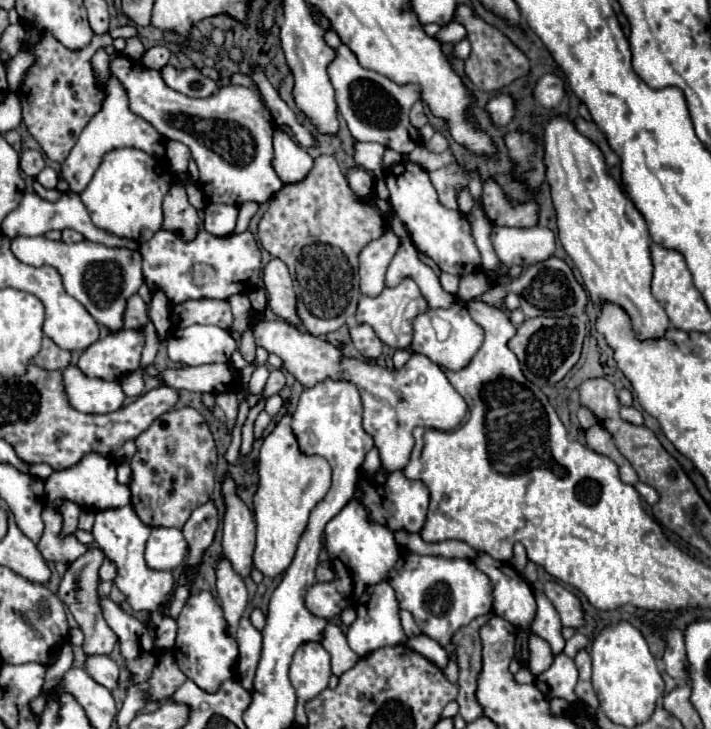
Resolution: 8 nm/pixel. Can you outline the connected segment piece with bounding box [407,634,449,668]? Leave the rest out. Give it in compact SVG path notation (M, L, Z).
M419 634L407 640L407 646L423 656L427 656L427 660L431 660L433 664L437 664L439 668L445 668L445 664L449 662L449 652L445 648L441 648L435 640Z

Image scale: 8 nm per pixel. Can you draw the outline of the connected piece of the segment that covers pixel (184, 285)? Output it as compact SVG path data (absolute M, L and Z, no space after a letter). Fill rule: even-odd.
M201 228L193 242L183 242L173 232L159 230L149 242L139 248L143 256L143 274L151 290L161 288L171 304L193 298L227 300L233 294L249 292L259 284L261 250L249 230L237 236L217 238Z

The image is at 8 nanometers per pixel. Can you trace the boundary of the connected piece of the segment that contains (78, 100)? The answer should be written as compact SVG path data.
M41 32L39 42L33 44L35 62L29 68L23 84L17 88L17 96L23 106L25 126L29 134L41 144L49 160L63 162L71 152L71 148L75 146L75 140L79 138L81 130L103 106L105 90L103 84L95 78L95 72L91 68L91 56L101 46L105 46L109 54L111 50L115 50L113 38L109 34L93 36L91 44L83 50L65 48L49 32Z

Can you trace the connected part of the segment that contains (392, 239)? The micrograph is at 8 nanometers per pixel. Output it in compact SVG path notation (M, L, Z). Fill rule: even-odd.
M387 230L381 238L369 242L359 254L359 276L361 276L361 294L379 296L385 288L385 272L399 248L397 236Z

